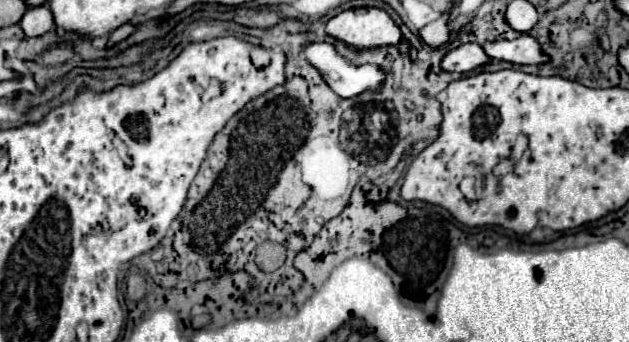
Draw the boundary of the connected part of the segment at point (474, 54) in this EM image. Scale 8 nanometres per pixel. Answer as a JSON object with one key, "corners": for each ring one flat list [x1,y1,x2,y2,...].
{"corners":[[461,44,443,56,441,70,465,74,487,62,489,62,489,58,479,44]]}

